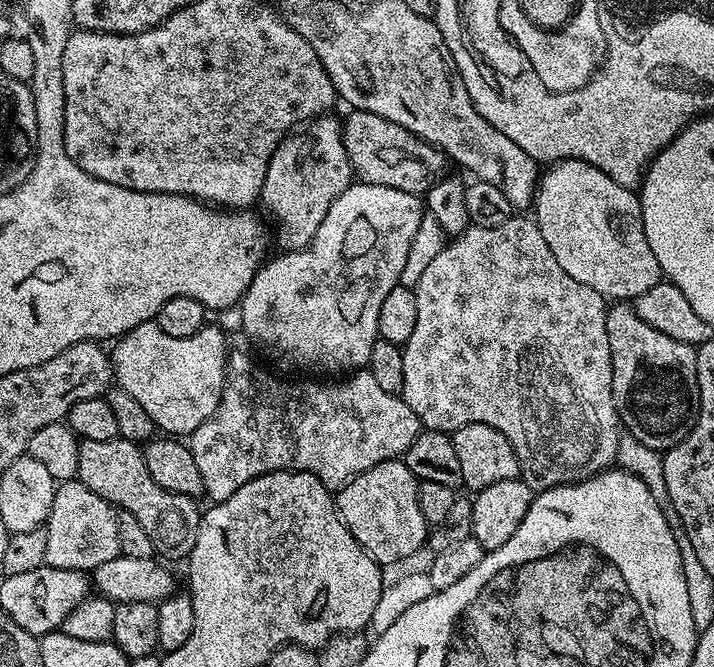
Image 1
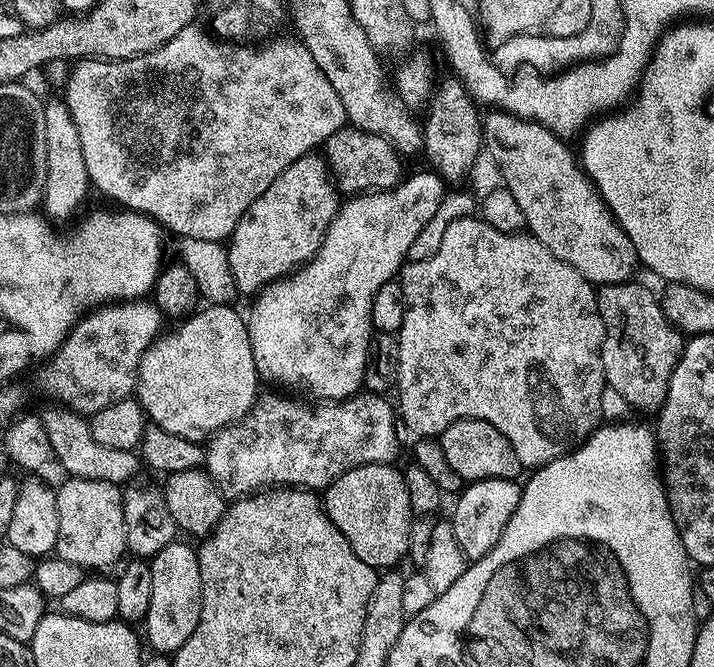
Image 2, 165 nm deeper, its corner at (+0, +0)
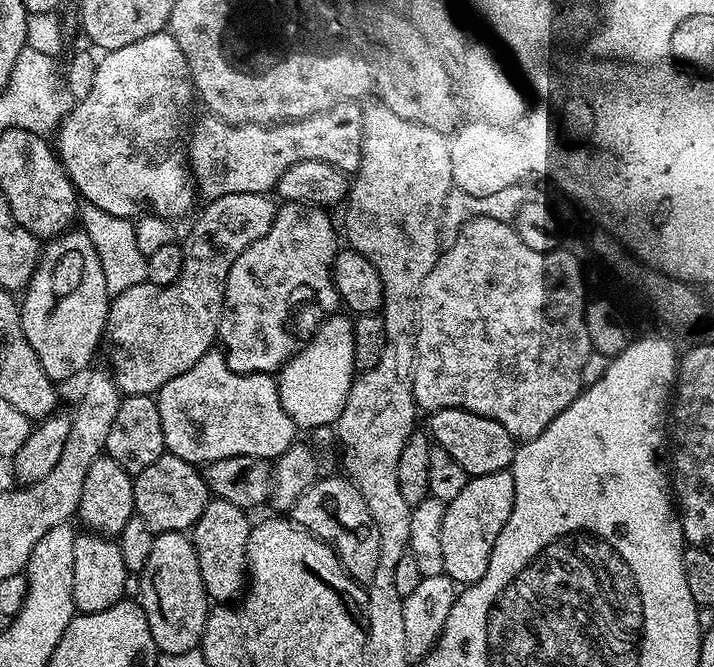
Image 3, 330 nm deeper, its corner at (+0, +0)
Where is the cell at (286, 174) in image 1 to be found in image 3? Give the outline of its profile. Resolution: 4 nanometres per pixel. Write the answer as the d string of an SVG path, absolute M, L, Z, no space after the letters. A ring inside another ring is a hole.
M284 204L272 219L270 230L254 242L254 246L246 246L242 254L230 266L230 274L224 283L224 305L220 310L219 343L224 343L222 355L228 369L239 376L249 376L252 373L276 374L285 363L298 351L296 336L288 329L292 320L292 311L300 308L312 292L308 284L325 284L330 280L330 269L336 259L338 232L332 229L328 221L327 211L316 206L301 206L299 204Z

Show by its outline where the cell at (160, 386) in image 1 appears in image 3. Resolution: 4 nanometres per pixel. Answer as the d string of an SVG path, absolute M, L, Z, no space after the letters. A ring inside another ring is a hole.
M216 350L207 352L197 364L186 370L186 374L178 374L178 378L166 382L166 386L162 386L155 397L155 402L158 406L165 449L193 466L206 466L210 462L235 456L262 458L272 462L287 448L291 448L297 439L298 427L279 402L277 381L263 373L239 376L228 369L223 355Z

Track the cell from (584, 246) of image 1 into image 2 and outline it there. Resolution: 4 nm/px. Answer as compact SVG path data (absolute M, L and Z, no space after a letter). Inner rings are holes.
M503 110L489 113L482 120L483 147L487 155L492 155L504 179L503 187L514 194L522 214L526 214L527 231L594 286L631 281L632 271L638 268L634 246L580 167L573 149L571 152L557 133L535 120L524 120Z

